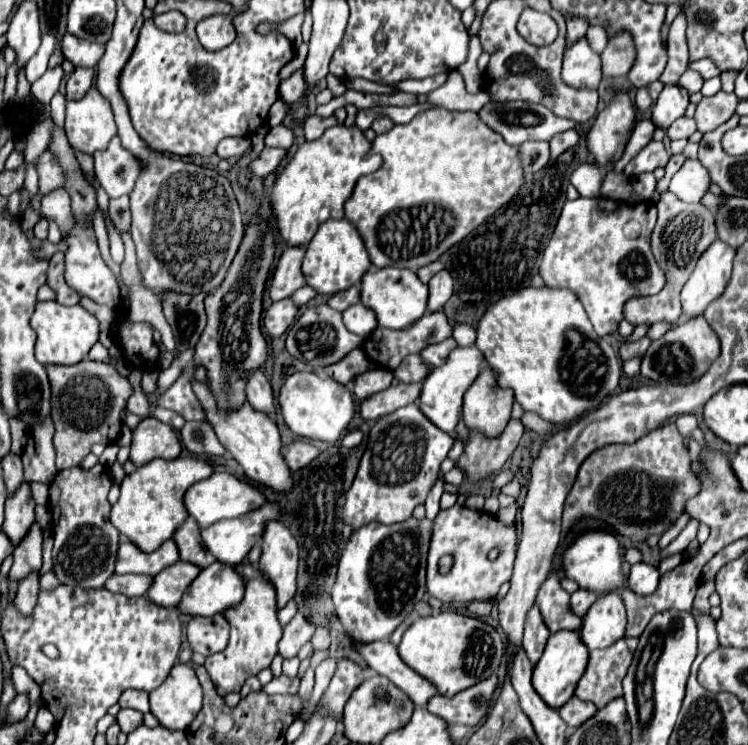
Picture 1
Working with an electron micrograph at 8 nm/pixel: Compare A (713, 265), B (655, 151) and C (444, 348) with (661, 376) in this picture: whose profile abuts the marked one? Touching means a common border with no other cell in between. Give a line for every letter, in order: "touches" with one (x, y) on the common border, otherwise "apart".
A: touches (693, 316)
B: apart
C: apart

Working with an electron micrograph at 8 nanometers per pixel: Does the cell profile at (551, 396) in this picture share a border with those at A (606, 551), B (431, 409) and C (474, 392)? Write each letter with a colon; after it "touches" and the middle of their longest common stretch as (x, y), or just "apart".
A: apart
B: touches (481, 353)
C: touches (498, 383)

